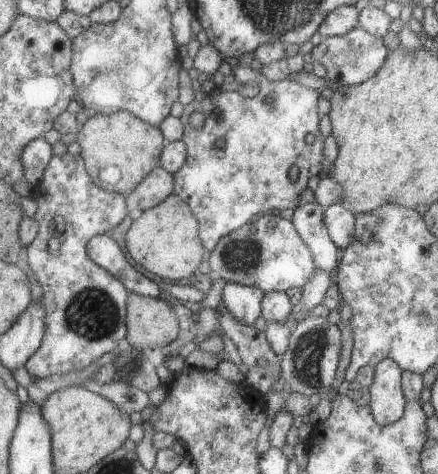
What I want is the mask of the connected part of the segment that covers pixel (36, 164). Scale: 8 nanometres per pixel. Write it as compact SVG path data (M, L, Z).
M39 137L32 140L22 154L24 174L30 186L41 184L46 177L46 170L54 157L53 146L47 142L47 138Z

